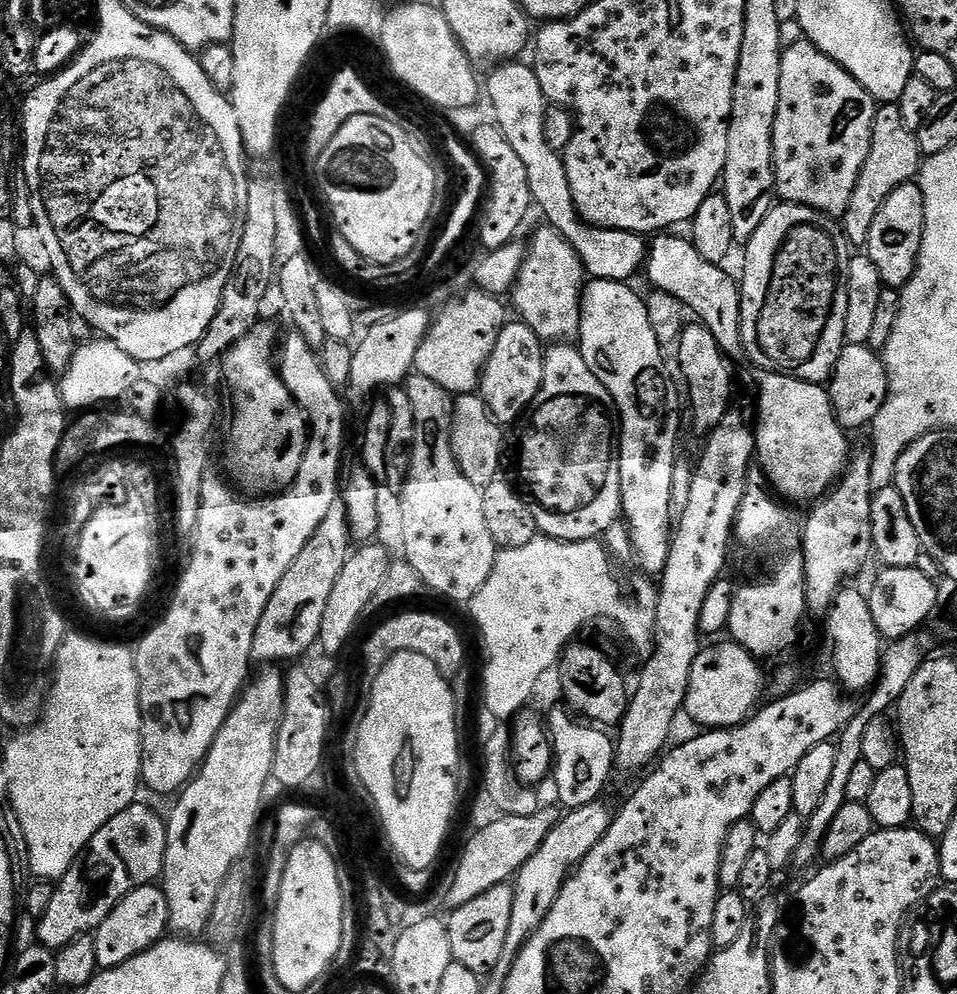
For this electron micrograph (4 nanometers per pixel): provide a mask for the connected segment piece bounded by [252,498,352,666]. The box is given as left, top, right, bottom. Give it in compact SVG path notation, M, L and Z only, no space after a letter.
M337 498L318 530L314 532L314 537L302 548L301 554L283 576L259 619L252 647L252 659L255 663L270 666L273 665L270 664L272 662L292 660L317 645L326 604L351 553L348 510L343 499Z

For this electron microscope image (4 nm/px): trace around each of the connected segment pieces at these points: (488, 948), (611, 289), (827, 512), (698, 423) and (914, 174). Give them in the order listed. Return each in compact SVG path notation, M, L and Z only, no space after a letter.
M508 886L490 889L481 897L455 909L451 913L452 917L447 917L452 959L455 963L466 966L466 970L475 976L484 978L487 977L487 972L495 973L498 962L505 959L506 932L510 930L510 910L514 907L512 893L513 889Z
M592 280L591 283L587 285L584 289L584 301L580 303L580 335L578 337L578 347L580 353L582 354L582 358L586 358L586 366L590 366L590 370L594 370L594 374L598 374L598 382L602 382L602 386L606 386L606 390L608 393L612 395L614 398L614 402L616 403L616 410L620 413L620 477L622 478L622 490L620 491L620 507L622 509L623 519L626 521L627 531L630 533L630 539L632 542L632 547L634 549L635 559L640 560L640 564L645 568L648 572L656 572L655 574L663 573L664 568L667 566L668 555L670 554L670 550L672 549L672 534L674 531L674 513L672 510L671 504L671 487L673 486L674 479L674 468L675 468L675 460L678 455L678 447L676 448L676 439L680 436L680 392L682 396L682 388L676 385L677 377L674 375L672 377L672 372L668 369L668 364L664 361L664 356L666 356L665 349L661 348L660 343L658 342L658 338L654 338L654 329L650 326L650 314L646 314L646 306L644 305L645 297L643 295L639 296L638 293L632 292L633 285L628 282L621 282L618 280Z
M853 455L844 475L829 491L828 495L817 501L812 507L808 521L802 524L802 547L804 550L804 589L808 594L808 607L821 614L827 613L837 593L850 578L861 572L862 568L873 557L873 527L871 525L871 511L873 491L870 482L871 455Z
M692 322L685 327L678 345L680 351L679 375L688 379L686 392L692 395L692 424L702 434L715 431L726 414L733 407L732 404L732 364L729 357L718 346L714 334L710 334L708 327L699 322Z
M885 103L877 107L870 154L866 156L862 174L858 174L858 182L854 186L854 194L850 194L850 206L846 206L842 217L844 236L849 245L867 245L870 226L874 226L874 218L878 218L878 210L882 210L886 198L890 198L898 186L913 183L919 177L921 167L922 153L916 133L908 129L906 122L902 122L899 103Z

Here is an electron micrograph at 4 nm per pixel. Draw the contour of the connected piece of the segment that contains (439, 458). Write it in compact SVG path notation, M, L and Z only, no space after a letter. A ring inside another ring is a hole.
M416 374L407 381L406 389L413 403L415 418L415 436L411 444L411 459L408 477L402 489L402 497L406 514L406 543L409 556L406 563L414 566L429 589L433 588L440 596L448 600L471 601L482 586L486 586L486 578L490 578L490 570L494 570L497 547L494 538L490 538L490 530L486 526L486 510L482 510L484 494L481 488L474 486L470 478L466 478L453 456L452 448L452 410L454 397L452 393L442 390L438 382Z

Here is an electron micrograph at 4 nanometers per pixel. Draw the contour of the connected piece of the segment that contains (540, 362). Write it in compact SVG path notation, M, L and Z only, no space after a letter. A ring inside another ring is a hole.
M523 322L515 323L505 323L504 329L498 334L498 342L494 342L494 350L484 367L478 389L479 395L484 397L486 406L492 411L493 418L502 426L514 423L535 405L544 381L545 345L538 334L530 330L530 326Z

